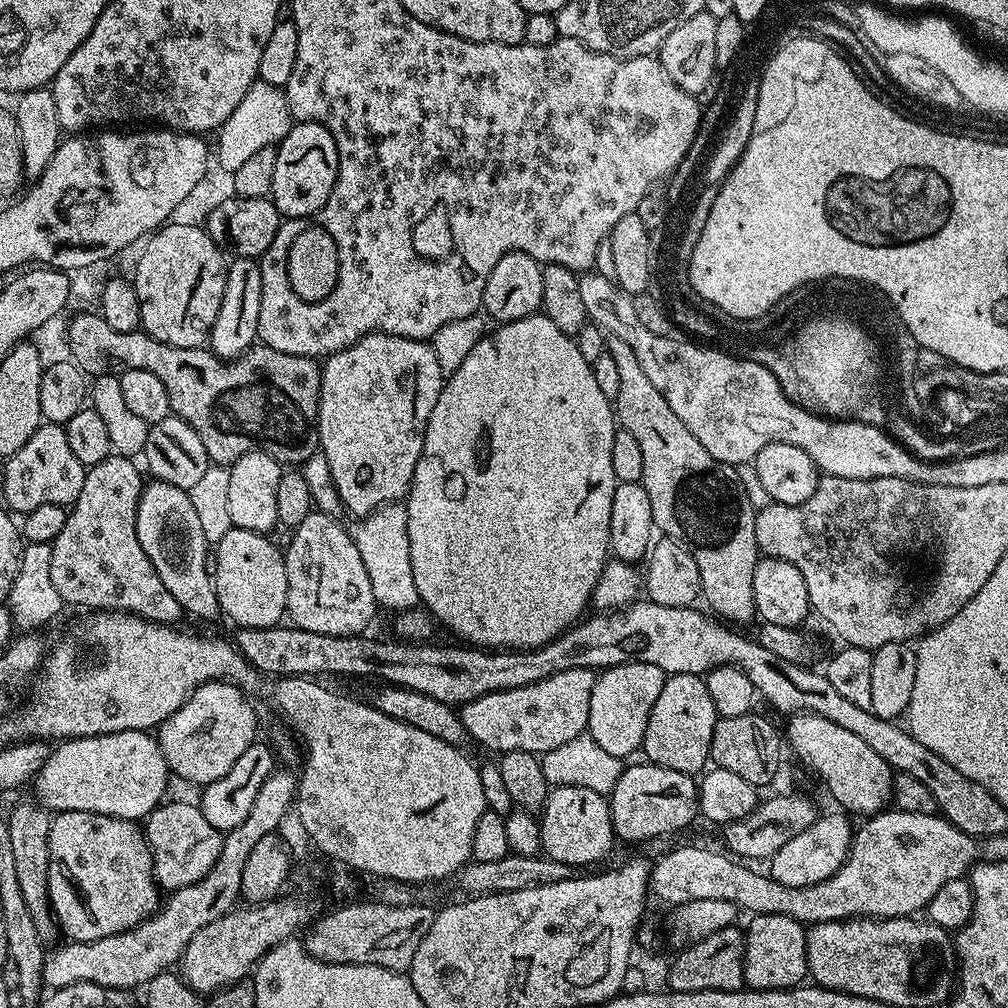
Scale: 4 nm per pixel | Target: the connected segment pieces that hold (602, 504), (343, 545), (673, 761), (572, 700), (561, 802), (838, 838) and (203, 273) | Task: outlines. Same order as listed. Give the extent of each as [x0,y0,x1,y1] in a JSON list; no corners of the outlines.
[[406,314,618,650],[284,510,378,636],[643,675,717,773],[458,668,597,754],[538,786,617,870],[768,810,854,887],[134,222,229,348]]

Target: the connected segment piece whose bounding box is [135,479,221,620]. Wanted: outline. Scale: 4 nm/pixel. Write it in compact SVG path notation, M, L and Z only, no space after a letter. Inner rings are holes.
M161 480L149 481L140 493L135 530L139 545L150 558L163 586L178 600L181 609L187 615L190 613L204 620L219 618L220 603L214 582L204 567L210 544L204 536L189 491Z

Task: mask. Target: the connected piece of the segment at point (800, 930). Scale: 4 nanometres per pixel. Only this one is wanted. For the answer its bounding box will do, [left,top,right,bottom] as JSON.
[744,914,808,992]

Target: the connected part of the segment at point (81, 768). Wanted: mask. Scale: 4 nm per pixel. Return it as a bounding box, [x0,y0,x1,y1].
[34,730,170,821]

